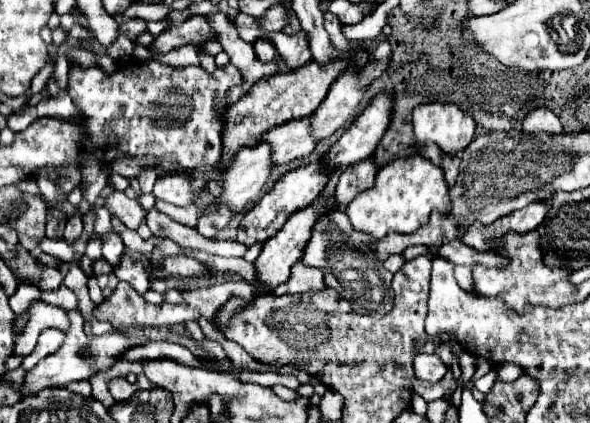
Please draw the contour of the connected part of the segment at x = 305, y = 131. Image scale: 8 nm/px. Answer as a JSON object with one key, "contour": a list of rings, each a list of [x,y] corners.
{"contour":[[[309,116],[289,120],[287,124],[273,128],[263,136],[263,140],[273,148],[273,164],[287,164],[297,158],[307,158],[317,146]]]}

